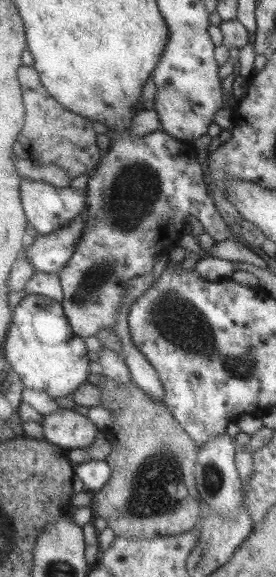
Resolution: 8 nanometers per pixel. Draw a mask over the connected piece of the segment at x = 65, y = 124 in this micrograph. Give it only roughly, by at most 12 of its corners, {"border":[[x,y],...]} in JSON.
{"border":[[34,67],[17,77],[29,157],[90,175],[103,154],[93,121],[64,109]]}

